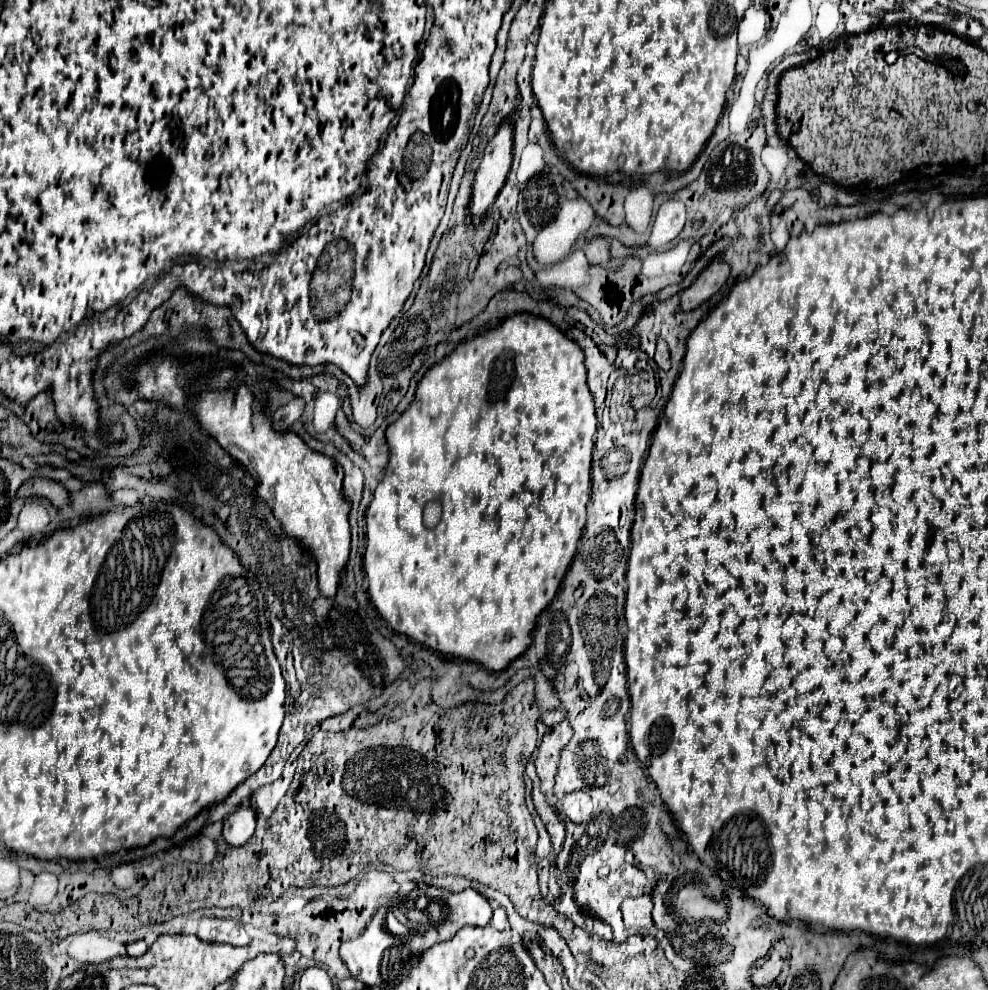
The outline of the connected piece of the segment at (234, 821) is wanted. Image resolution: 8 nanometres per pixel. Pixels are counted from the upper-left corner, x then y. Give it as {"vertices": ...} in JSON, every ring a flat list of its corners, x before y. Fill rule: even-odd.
{"vertices":[[239,806,233,814,227,816,225,826,223,826,223,836,225,836,225,840,229,844,241,846,241,844,245,844,253,836,255,824,257,824,255,810]]}

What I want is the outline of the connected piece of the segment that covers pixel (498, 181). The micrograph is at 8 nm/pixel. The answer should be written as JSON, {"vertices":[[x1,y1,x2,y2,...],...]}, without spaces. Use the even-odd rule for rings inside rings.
{"vertices":[[505,120,501,128,495,132,495,136,487,142,483,156,479,160,479,168,475,172,473,192,471,192,471,210,475,218,483,218,491,204,495,202,499,190,505,184,505,178,509,174,513,154,513,124]]}

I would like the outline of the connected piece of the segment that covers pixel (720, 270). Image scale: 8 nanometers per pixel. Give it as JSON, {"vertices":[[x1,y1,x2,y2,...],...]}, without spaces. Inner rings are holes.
{"vertices":[[713,260,697,276,697,280,681,292,681,302,679,302,681,312,689,312,689,310,697,308,699,304,703,304,705,300,709,300,725,284,727,276,729,276,729,266,721,260]]}

